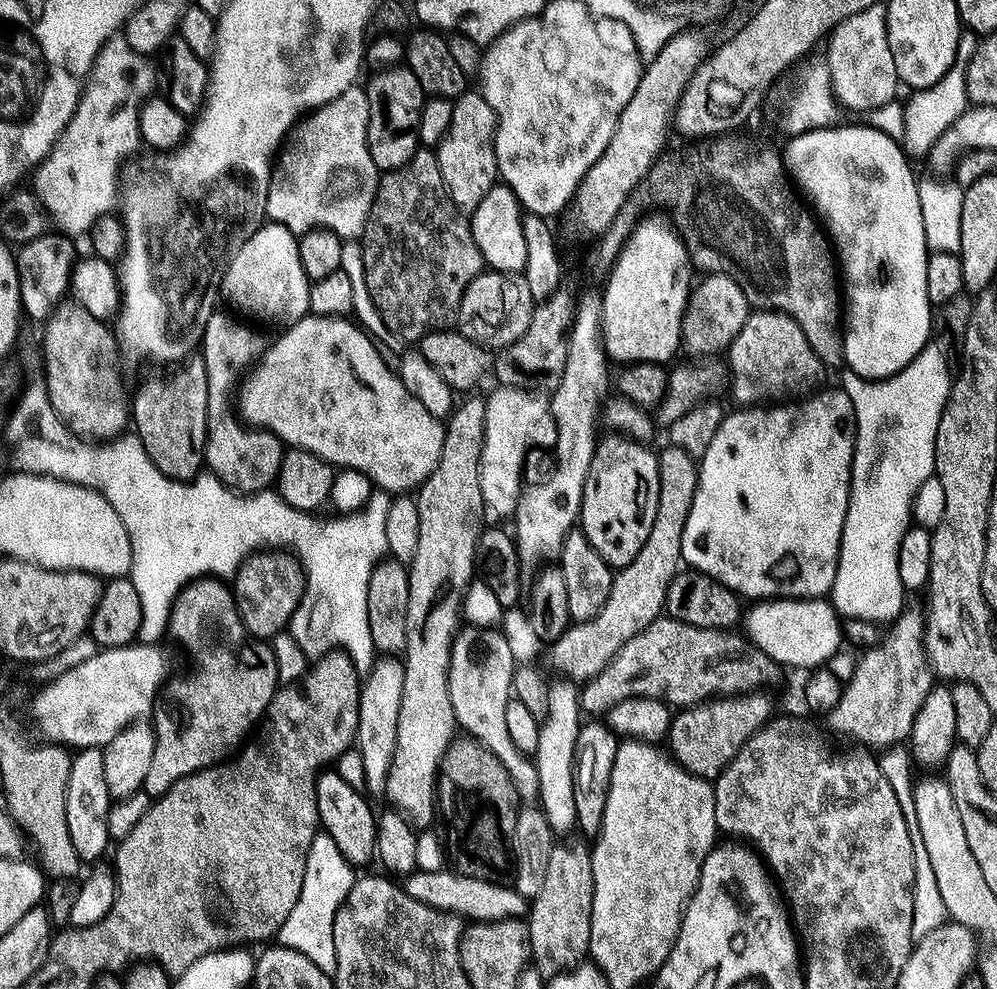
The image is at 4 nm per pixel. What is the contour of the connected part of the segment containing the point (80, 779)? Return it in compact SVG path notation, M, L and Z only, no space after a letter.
M82 748L71 757L71 762L66 786L66 826L70 826L70 842L74 842L79 859L96 860L110 845L108 811L114 803L106 786L104 753L98 748Z

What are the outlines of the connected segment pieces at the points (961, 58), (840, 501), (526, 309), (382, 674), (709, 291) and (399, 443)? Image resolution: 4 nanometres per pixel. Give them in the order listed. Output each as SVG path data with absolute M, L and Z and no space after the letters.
M961 31L958 50L956 51L956 63L952 64L947 74L934 86L913 91L910 100L903 105L904 134L900 142L905 155L909 159L923 159L931 151L934 142L937 141L947 128L961 116L968 107L967 92L965 90L965 72L968 69L970 58L977 52L980 37L976 32Z
M842 390L819 392L799 402L784 402L779 406L744 406L736 410L740 412L729 411L720 421L706 454L699 457L698 486L694 494L694 506L690 506L690 518L686 518L686 530L682 534L680 559L689 569L706 573L719 584L725 584L741 598L756 596L752 598L760 602L769 598L806 600L827 597L832 591L840 557L840 539L848 509L848 491L852 485L852 455L856 449L856 415L850 398Z
M486 270L474 277L463 291L455 327L464 337L499 350L513 344L526 332L533 317L536 301L530 293L523 273L504 273Z
M396 656L379 657L365 675L366 682L361 683L357 695L357 716L359 726L357 728L356 748L360 751L363 766L365 793L371 798L383 799L385 797L386 778L389 774L389 766L392 764L394 750L397 746L398 711L401 710L402 686L404 685L404 663Z
M711 274L705 275L703 277L704 281L701 282L700 285L693 287L690 292L690 299L688 302L688 307L684 309L684 321L682 322L682 328L680 330L680 343L682 345L683 351L686 353L689 352L692 356L708 356L704 358L712 358L715 352L723 353L728 349L732 344L732 339L738 334L738 330L742 328L744 323L746 322L746 318L750 314L750 305L748 299L746 298L746 294L742 294L742 286L738 286L738 282L734 282L734 278L730 278L729 276L713 276Z
M307 314L301 317L300 320L289 323L284 328L288 329L273 344L271 341L265 347L264 355L252 365L247 375L239 381L239 415L251 427L264 428L268 432L273 432L276 437L284 441L285 445L291 446L293 449L304 449L313 452L325 464L335 466L340 470L352 468L356 472L366 474L377 489L384 489L389 494L411 493L413 490L419 489L420 485L424 483L425 478L438 466L438 458L442 454L445 425L434 414L430 414L430 411L422 406L414 394L407 392L406 386L403 385L397 373L392 368L388 369L387 362L380 357L380 352L372 345L371 338L362 329L355 328L350 321L351 319L339 316L313 316Z

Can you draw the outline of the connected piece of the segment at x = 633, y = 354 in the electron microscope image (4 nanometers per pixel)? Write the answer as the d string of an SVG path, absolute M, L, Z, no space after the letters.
M663 215L652 216L635 225L624 249L618 254L612 271L607 273L608 285L602 291L602 307L600 310L600 326L604 338L604 350L609 361L621 360L621 365L652 364L652 312L658 312L658 278L672 278L674 272L674 248L680 240L680 235Z

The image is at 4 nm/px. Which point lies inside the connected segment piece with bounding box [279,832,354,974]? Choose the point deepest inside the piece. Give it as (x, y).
(328, 877)

